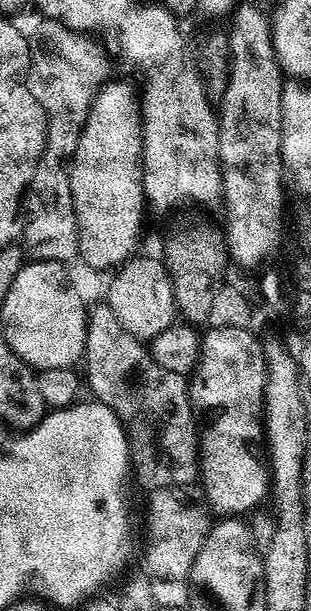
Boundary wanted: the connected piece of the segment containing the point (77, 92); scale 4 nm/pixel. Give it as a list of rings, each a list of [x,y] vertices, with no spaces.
[[[49,20],[44,25],[40,35],[32,41],[29,70],[32,79],[34,75],[38,100],[46,111],[46,148],[42,150],[40,182],[37,184],[38,208],[31,215],[29,212],[25,220],[24,239],[34,243],[30,251],[28,247],[31,260],[66,265],[69,259],[79,258],[78,222],[72,205],[67,163],[74,157],[90,106],[94,104],[96,89],[101,88],[107,78],[106,55],[99,43],[90,39],[91,36],[74,32],[58,20]]]

